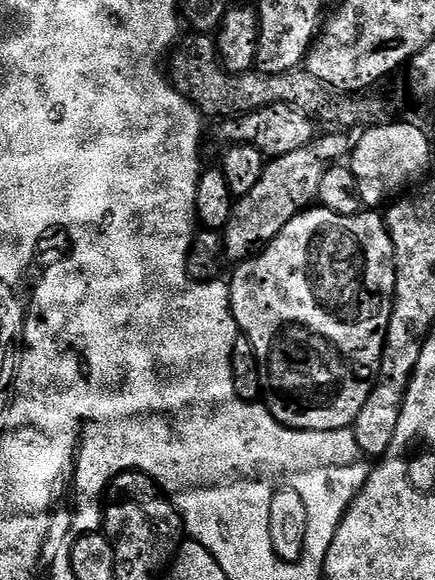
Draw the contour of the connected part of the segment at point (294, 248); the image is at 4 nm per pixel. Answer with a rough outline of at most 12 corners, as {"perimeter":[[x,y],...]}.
{"perimeter":[[376,210],[298,213],[230,279],[268,413],[352,428],[396,251]]}

